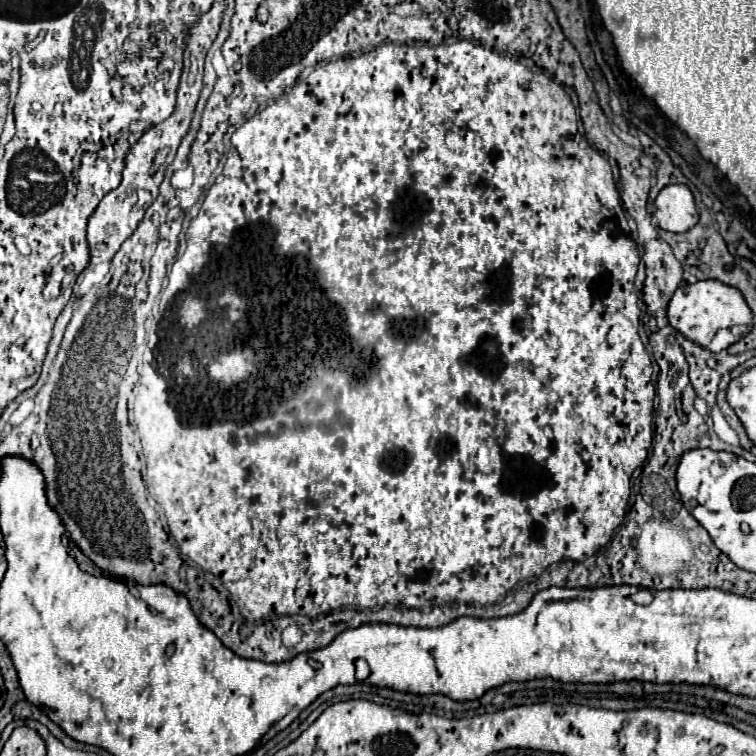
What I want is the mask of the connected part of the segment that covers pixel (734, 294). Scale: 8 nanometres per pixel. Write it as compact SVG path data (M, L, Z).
M704 279L704 281L680 285L668 303L666 315L668 315L668 323L676 331L680 331L690 341L694 341L714 353L720 353L722 349L726 349L728 345L738 341L738 337L732 333L734 325L750 327L752 317L754 317L744 295L736 287L730 287L716 279Z

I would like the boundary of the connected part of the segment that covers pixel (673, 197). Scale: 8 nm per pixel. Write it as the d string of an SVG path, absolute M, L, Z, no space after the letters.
M678 183L666 185L658 193L654 207L656 207L658 227L666 231L684 233L698 223L694 195L686 185L678 185Z

